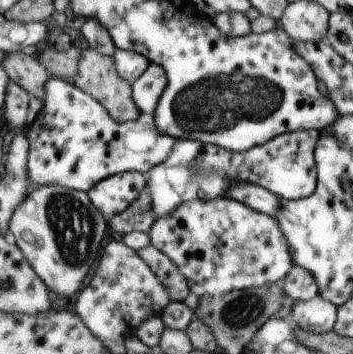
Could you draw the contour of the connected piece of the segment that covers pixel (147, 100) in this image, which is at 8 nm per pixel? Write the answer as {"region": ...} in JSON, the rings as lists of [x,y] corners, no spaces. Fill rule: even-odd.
{"region":[[[152,63],[147,72],[133,86],[138,108],[142,113],[156,116],[161,98],[169,87],[167,70],[162,65]]]}

